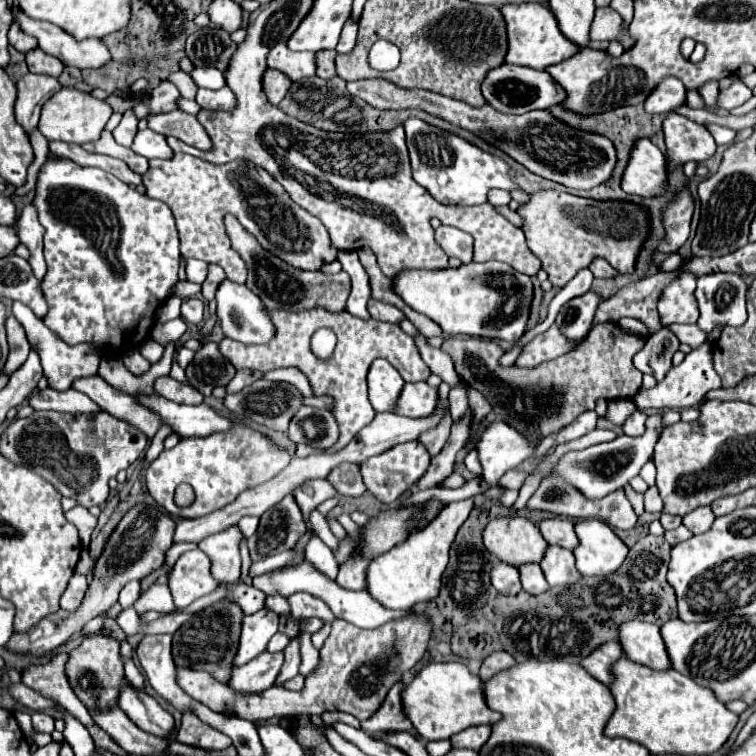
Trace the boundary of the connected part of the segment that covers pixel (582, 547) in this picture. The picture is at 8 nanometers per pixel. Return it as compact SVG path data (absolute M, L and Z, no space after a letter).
M587 519L575 525L579 547L573 551L577 569L585 577L607 577L615 573L627 559L629 547L615 535L615 531L599 521Z

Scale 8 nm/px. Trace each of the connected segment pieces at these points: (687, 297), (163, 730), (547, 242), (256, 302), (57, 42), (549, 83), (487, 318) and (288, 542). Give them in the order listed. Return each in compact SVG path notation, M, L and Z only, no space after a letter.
M683 273L661 293L657 309L663 325L695 323L699 319L699 309L693 291L695 291L695 277Z
M129 685L123 687L123 697L119 697L119 707L139 729L151 735L167 739L175 731L175 719L155 699Z
M555 189L537 191L527 203L519 205L523 233L529 249L541 259L549 281L565 287L579 269L589 267L595 257L607 259L619 273L633 273L645 239L651 233L649 209L633 201L597 201Z
M227 279L227 281L223 281L223 285L219 285L215 299L217 299L217 317L219 317L225 337L247 343L247 345L251 345L251 343L263 345L275 337L275 325L271 321L267 307L247 285L235 285Z
M13 7L13 15L17 17L17 21L25 33L37 37L39 47L45 53L55 55L65 65L79 67L79 69L99 69L111 61L109 49L99 39L75 41L75 37L71 37L57 25L51 25L47 21L29 19L19 7Z
M503 63L499 69L493 69L485 81L483 81L483 97L487 99L489 105L499 109L501 113L527 113L533 109L549 109L555 105L561 105L567 99L565 89L551 79L547 71L537 71L537 69L523 69L519 65L509 65Z
M467 263L459 269L407 271L393 279L395 291L409 307L431 317L445 335L471 335L483 339L501 339L513 343L527 331L527 319L533 301L533 283L529 275L515 271L507 263Z
M283 497L273 509L261 515L257 533L247 539L251 559L259 561L263 557L293 549L305 533L307 525L295 499Z

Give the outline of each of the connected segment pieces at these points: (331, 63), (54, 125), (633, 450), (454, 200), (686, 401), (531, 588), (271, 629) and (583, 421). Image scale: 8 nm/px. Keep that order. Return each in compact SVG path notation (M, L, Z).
M335 51L317 53L317 65L319 65L317 75L321 79L333 79L335 77Z
M63 87L43 105L39 131L47 137L47 141L65 141L65 143L77 143L77 145L93 143L101 137L101 131L105 129L111 113L113 111L105 101L95 99L89 93L77 91L73 87Z
M661 415L649 417L647 419L647 433L643 437L621 435L613 441L599 443L599 445L587 447L583 451L567 451L557 459L557 463L551 467L547 477L559 475L561 479L565 479L565 483L575 487L581 495L585 495L589 499L607 497L609 493L623 489L633 477L639 475L641 467L649 461L649 455L653 453L653 447L659 439L659 433L661 433Z
M411 117L405 121L405 133L407 133L413 179L421 187L425 187L433 199L437 199L443 205L459 205L459 207L479 205L487 201L487 191L493 187L499 187L505 191L511 191L517 187L507 175L505 161L485 153L479 147L469 145L467 141L447 131L431 127L417 117Z
M703 343L701 347L697 347L691 353L687 353L681 365L671 367L671 371L667 373L667 379L663 381L663 385L657 383L653 389L639 391L632 400L637 407L683 409L683 407L699 405L703 401L703 397L705 397L707 391L719 389L719 387L721 387L721 379L719 379L717 371L713 369L713 349L711 349L711 343Z
M531 563L531 565L521 565L519 567L519 573L521 573L521 583L523 583L523 589L531 595L541 595L549 589L549 583L541 571L541 567L537 563Z
M267 607L253 615L243 617L243 631L241 631L241 641L239 641L239 653L235 657L235 665L245 665L259 653L267 649L269 639L277 633L277 623L279 615Z
M587 411L587 413L581 413L575 421L571 421L569 425L565 425L559 433L557 433L557 443L565 443L565 441L571 441L571 439L577 439L589 431L593 431L597 423L597 413L593 411Z

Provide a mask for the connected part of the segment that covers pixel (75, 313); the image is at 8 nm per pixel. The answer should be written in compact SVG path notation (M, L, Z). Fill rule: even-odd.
M47 155L47 161L43 163L43 167L39 169L37 175L37 187L35 187L35 197L33 197L33 205L39 213L39 223L45 227L45 261L47 261L47 275L41 281L41 289L45 295L45 301L49 305L47 315L43 317L43 323L55 333L59 335L61 341L65 341L67 345L79 345L79 343L93 343L97 349L105 351L107 355L119 355L123 357L123 353L137 349L151 333L151 327L155 325L155 315L157 309L161 307L161 303L165 303L177 283L177 269L179 269L179 261L181 261L181 253L179 253L179 233L175 227L175 217L171 213L171 209L157 199L151 199L147 195L137 193L133 187L129 187L127 183L119 181L113 175L107 175L105 179L105 171L97 169L97 167L79 167L73 161L67 161L63 157L55 157L55 155Z

